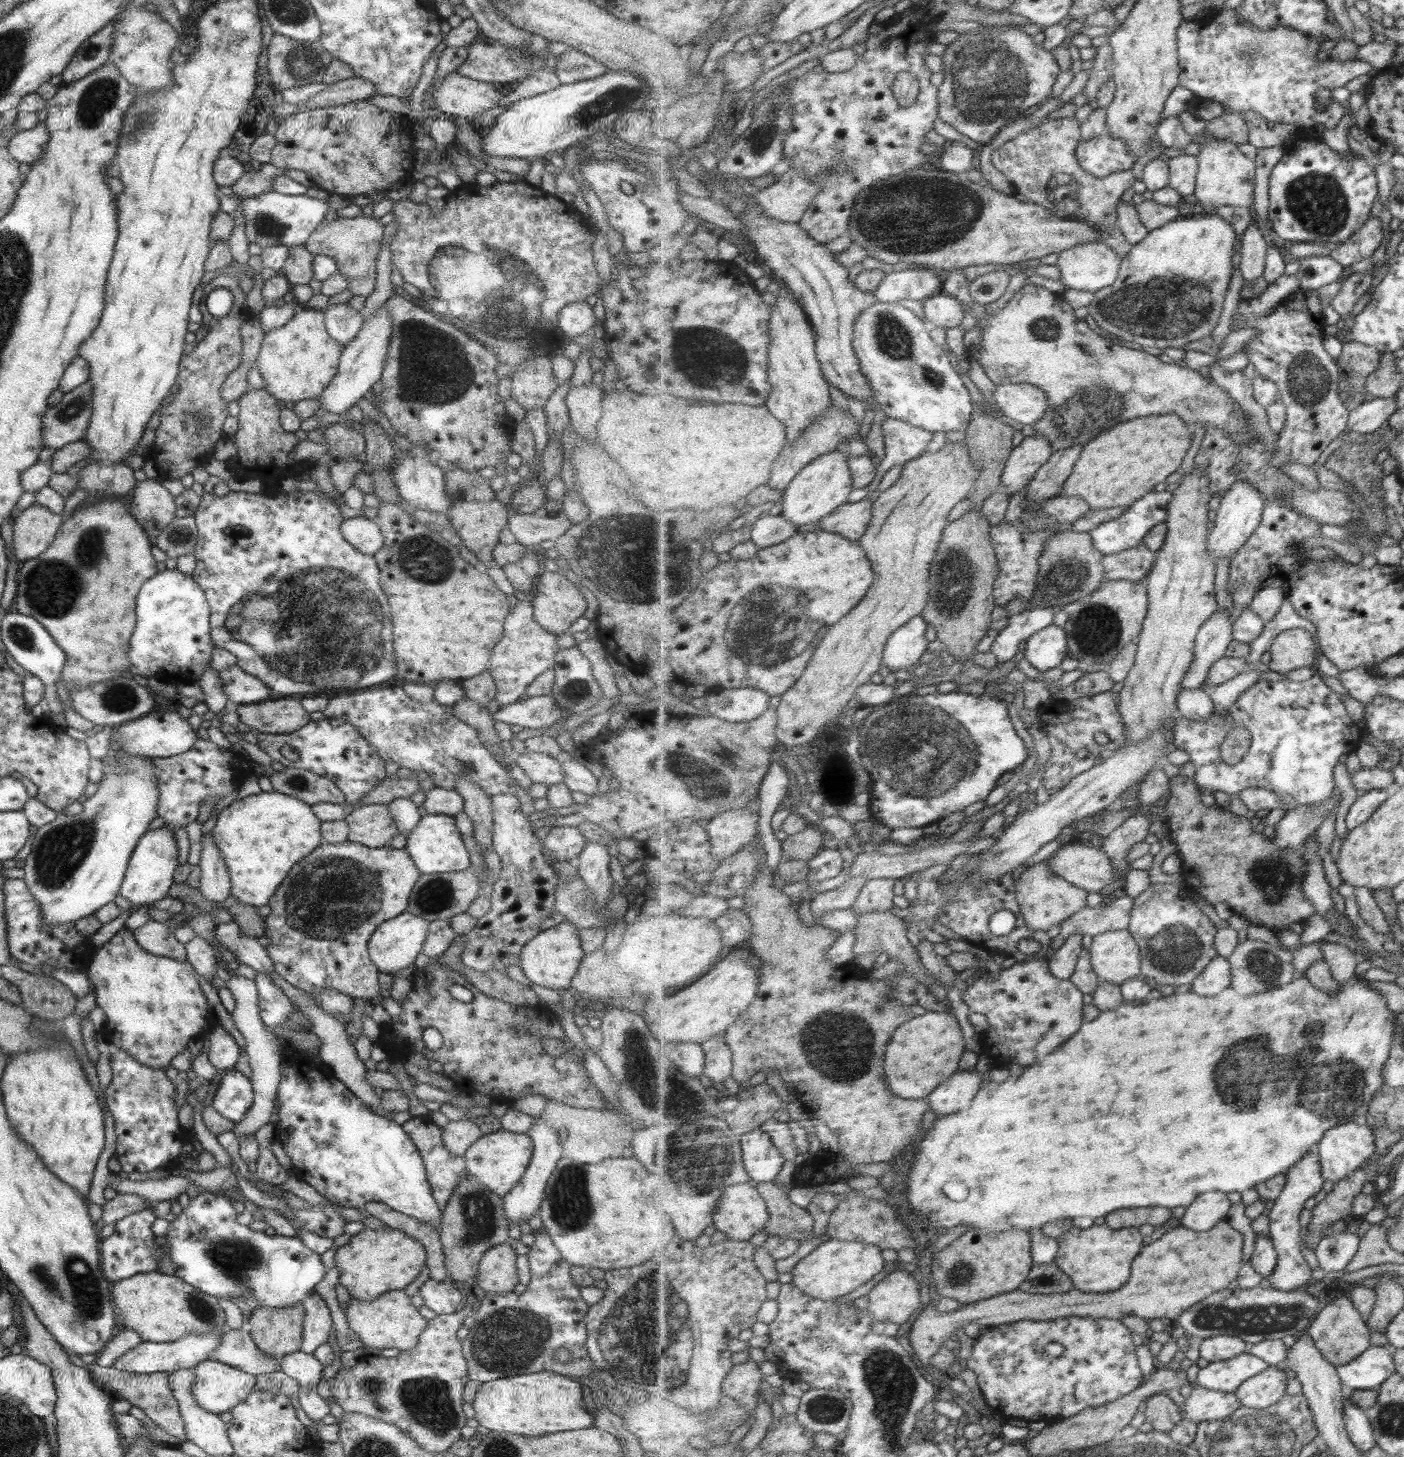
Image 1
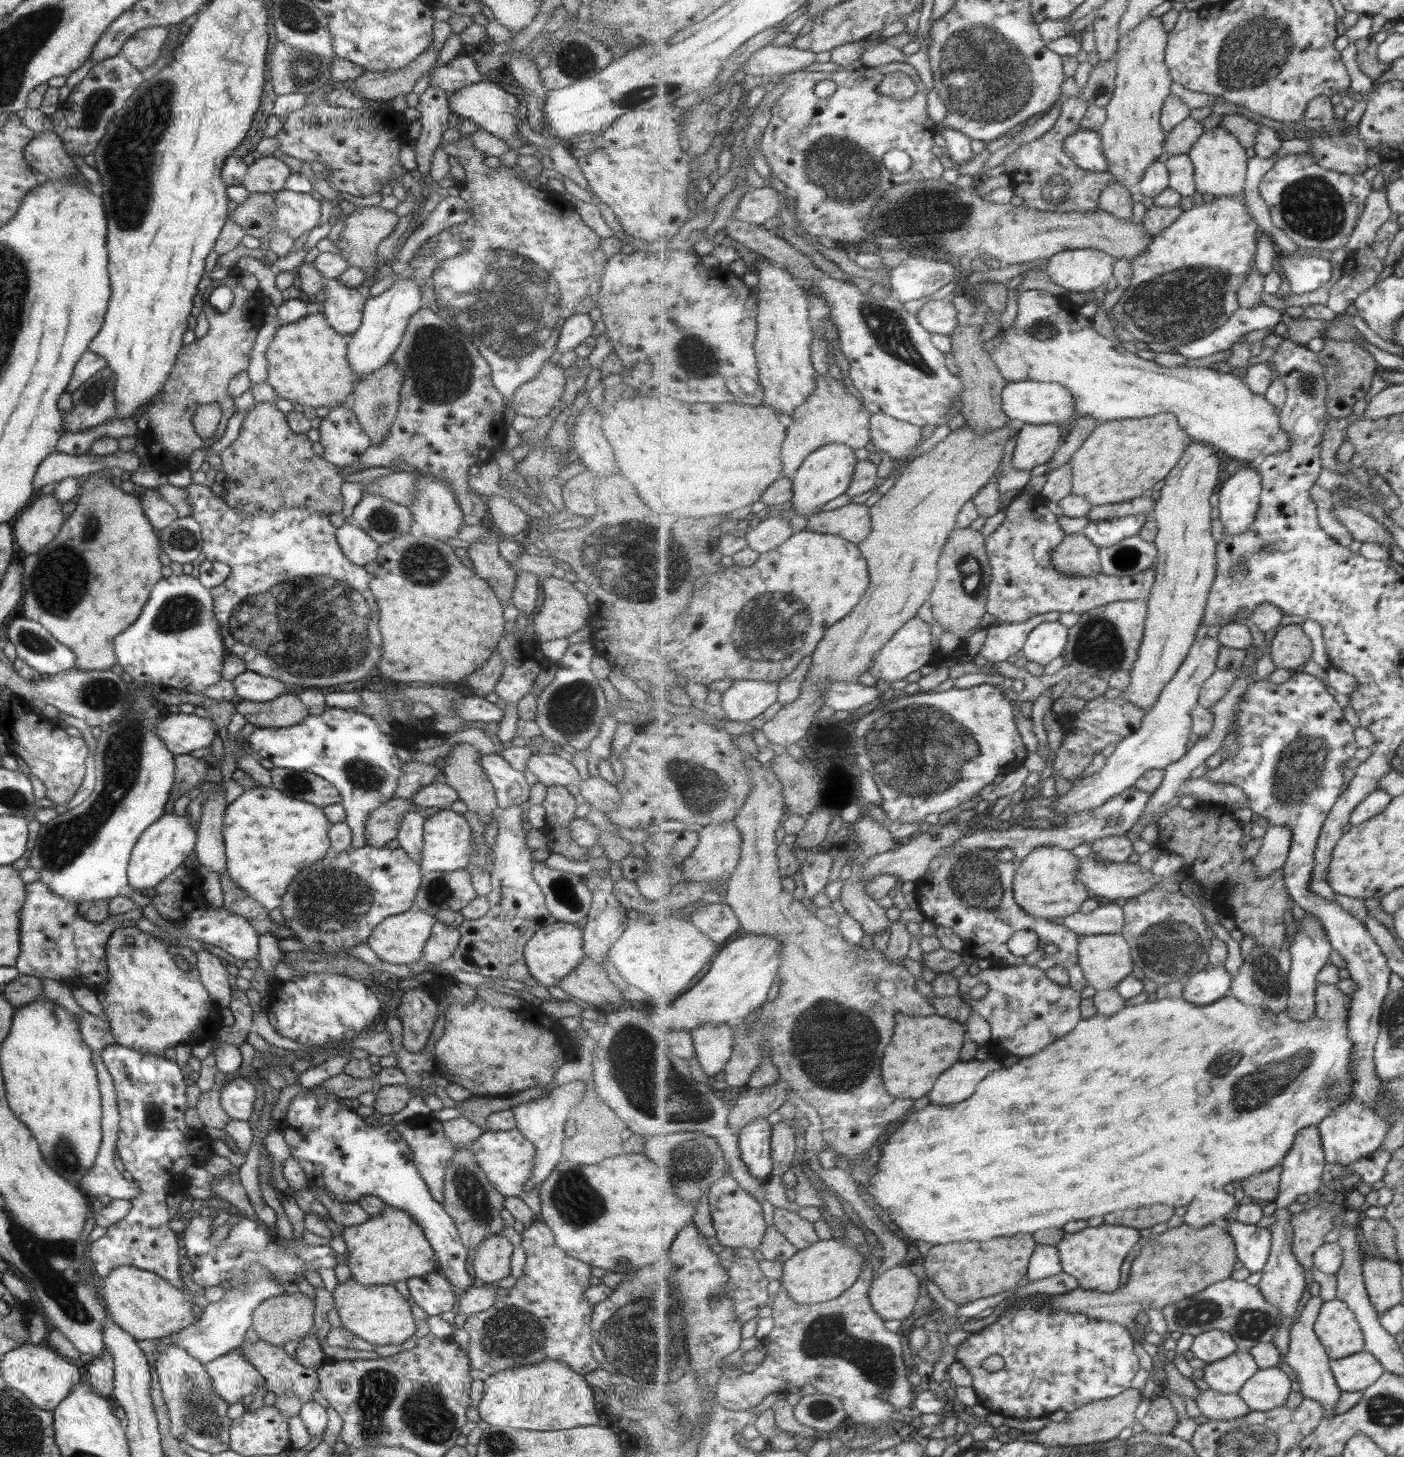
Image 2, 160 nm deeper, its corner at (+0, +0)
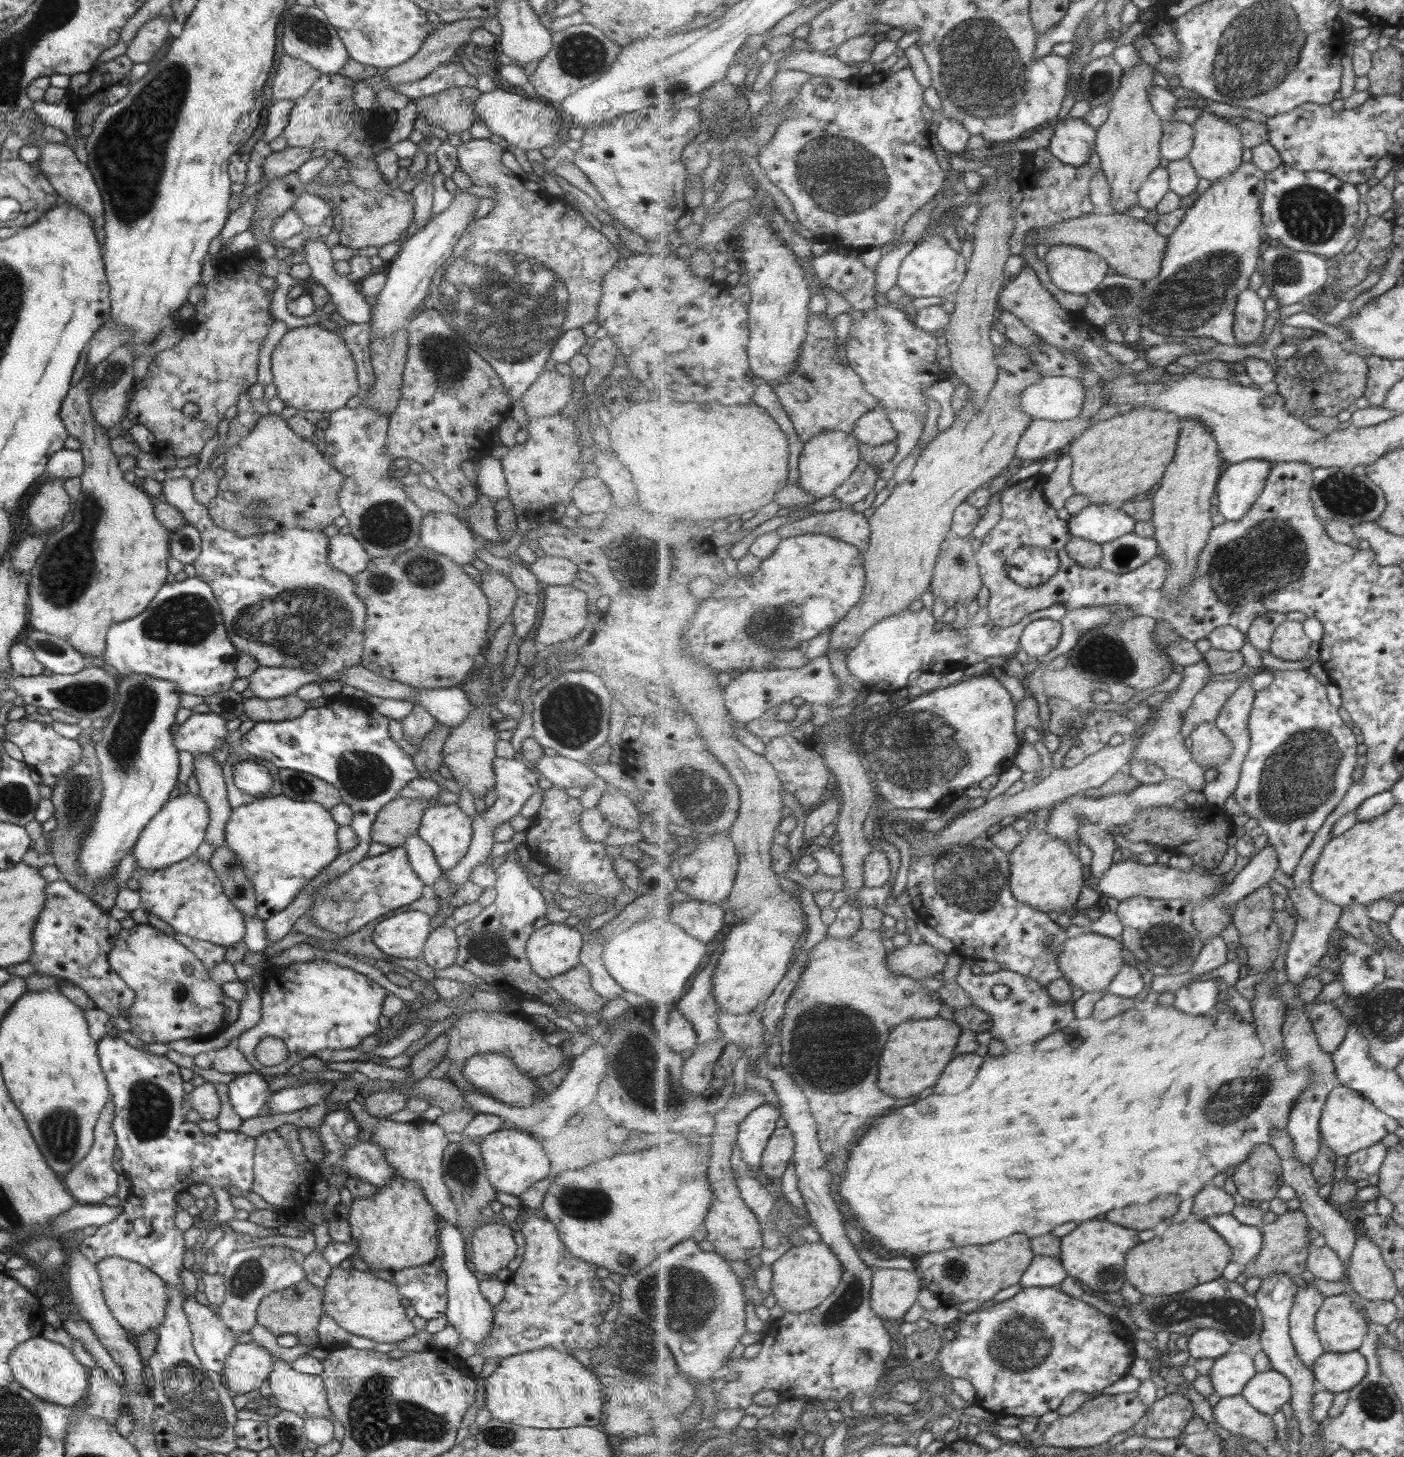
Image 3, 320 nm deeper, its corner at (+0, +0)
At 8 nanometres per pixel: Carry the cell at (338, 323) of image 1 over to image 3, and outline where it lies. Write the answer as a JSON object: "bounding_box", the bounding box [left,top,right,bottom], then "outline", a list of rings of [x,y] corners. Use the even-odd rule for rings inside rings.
{"bounding_box":[303,238,370,324],"outline":[[[324,238],[307,239],[303,250],[303,260],[310,268],[310,281],[319,283],[328,293],[329,301],[335,306],[335,311],[343,320],[351,324],[369,323],[370,306],[364,296],[355,289],[355,282],[348,277],[339,276],[332,267],[330,248],[323,243]]]}

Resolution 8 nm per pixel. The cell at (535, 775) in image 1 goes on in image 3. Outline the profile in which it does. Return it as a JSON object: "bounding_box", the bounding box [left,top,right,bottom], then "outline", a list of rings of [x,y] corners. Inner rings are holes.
{"bounding_box":[534,754,596,789],"outline":[[[557,754],[541,756],[534,766],[542,778],[562,789],[589,787],[596,777],[595,772],[584,763]]]}

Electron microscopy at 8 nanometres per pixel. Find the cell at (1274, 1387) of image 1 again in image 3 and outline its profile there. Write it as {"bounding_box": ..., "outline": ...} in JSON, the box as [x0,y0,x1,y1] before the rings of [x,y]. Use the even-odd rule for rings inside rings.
{"bounding_box":[1242,1369,1292,1414],"outline":[[[1277,1369],[1257,1372],[1242,1394],[1257,1410],[1277,1414],[1281,1406],[1292,1400],[1292,1384],[1287,1375]]]}

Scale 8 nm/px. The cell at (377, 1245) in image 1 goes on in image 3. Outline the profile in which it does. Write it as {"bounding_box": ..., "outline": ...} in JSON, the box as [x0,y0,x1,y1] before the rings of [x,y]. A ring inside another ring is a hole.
{"bounding_box":[347,1176,440,1273],"outline":[[[395,1176],[384,1185],[376,1187],[371,1196],[352,1199],[348,1206],[347,1220],[350,1238],[355,1239],[358,1246],[358,1260],[368,1266],[368,1272],[373,1273],[378,1270],[393,1272],[431,1263],[440,1250],[436,1218],[438,1214],[425,1198],[421,1187],[415,1181]]]}

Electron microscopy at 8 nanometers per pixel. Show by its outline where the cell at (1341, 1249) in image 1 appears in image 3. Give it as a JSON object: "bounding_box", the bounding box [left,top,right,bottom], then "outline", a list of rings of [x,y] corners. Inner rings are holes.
{"bounding_box":[1307,1245,1346,1282],"outline":[[[1327,1245],[1310,1250],[1307,1269],[1315,1278],[1322,1278],[1329,1282],[1341,1281],[1346,1274],[1338,1252]]]}

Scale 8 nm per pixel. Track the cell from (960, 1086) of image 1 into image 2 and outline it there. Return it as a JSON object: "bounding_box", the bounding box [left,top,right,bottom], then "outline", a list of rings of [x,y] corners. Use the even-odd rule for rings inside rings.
{"bounding_box":[929,1059,1000,1104],"outline":[[[995,1059],[971,1060],[969,1062],[957,1062],[939,1082],[935,1084],[935,1090],[929,1094],[931,1102],[935,1104],[955,1104],[971,1098],[979,1086],[979,1082],[989,1076],[1000,1064]]]}

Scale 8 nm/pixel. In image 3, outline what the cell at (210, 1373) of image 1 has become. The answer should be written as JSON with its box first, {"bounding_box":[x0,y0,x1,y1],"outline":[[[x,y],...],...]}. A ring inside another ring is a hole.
{"bounding_box":[219,1342,272,1395],"outline":[[[236,1342],[219,1376],[232,1395],[242,1395],[257,1390],[268,1379],[271,1369],[272,1357],[259,1343]]]}

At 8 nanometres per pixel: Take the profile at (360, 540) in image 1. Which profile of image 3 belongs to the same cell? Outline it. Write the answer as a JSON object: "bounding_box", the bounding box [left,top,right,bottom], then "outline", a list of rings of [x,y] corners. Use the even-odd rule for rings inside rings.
{"bounding_box":[327,534,371,578],"outline":[[[337,534],[328,539],[328,544],[327,565],[349,578],[361,573],[371,560],[349,534]]]}

